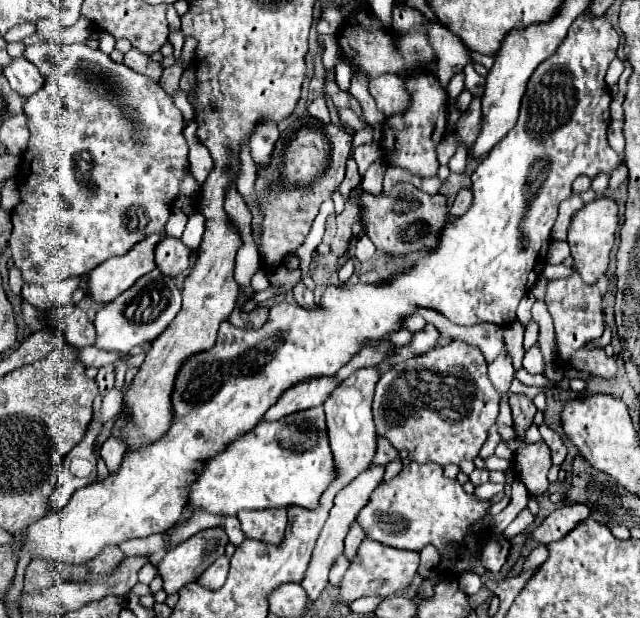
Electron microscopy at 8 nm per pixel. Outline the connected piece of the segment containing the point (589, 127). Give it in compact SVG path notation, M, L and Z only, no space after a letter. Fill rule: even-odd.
M580 16L574 20L574 24L570 26L568 30L568 36L564 38L564 42L558 46L558 50L546 58L538 68L536 72L532 74L530 82L528 82L528 88L526 88L526 94L522 98L522 108L520 108L520 118L516 122L516 126L490 150L490 154L480 162L480 166L474 170L472 174L472 192L474 192L474 204L472 208L460 216L460 218L452 218L448 222L448 226L442 230L442 240L438 244L438 248L434 248L426 260L420 260L414 268L410 268L406 274L402 276L394 276L390 284L382 284L382 286L374 286L372 284L354 284L354 286L328 286L324 296L322 296L322 304L320 308L316 308L314 312L308 312L300 306L294 306L294 304L288 304L288 302L276 302L272 308L270 308L270 318L266 322L264 328L260 330L244 330L244 328L236 328L232 326L228 320L224 320L220 324L220 330L218 330L218 340L214 344L212 350L206 350L206 352L198 352L194 356L190 356L188 360L184 360L184 364L180 366L178 374L176 374L176 384L174 384L174 390L172 390L172 424L170 424L170 430L156 442L150 442L146 446L140 446L136 450L128 450L124 454L124 460L120 464L120 470L114 472L114 474L108 474L104 480L100 482L92 482L84 488L78 488L68 506L62 508L60 512L48 512L42 520L30 524L30 528L26 528L22 532L22 540L16 542L16 554L22 556L24 552L30 554L30 558L38 558L38 560L50 560L50 562L60 562L62 566L82 566L90 560L94 560L106 546L118 546L120 542L124 540L130 540L130 538L140 538L140 536L150 536L150 534L156 534L156 532L166 532L170 530L182 516L182 508L186 506L186 496L188 496L188 484L194 480L194 472L200 468L200 464L204 460L208 460L210 456L218 454L228 442L232 442L236 436L252 430L260 420L262 416L268 412L270 406L274 406L274 402L280 398L280 394L306 380L306 378L314 378L314 376L330 376L330 374L336 374L360 348L364 342L368 340L378 340L394 330L400 328L400 322L402 318L406 316L412 316L414 314L414 308L416 306L426 306L426 308L434 308L438 312L442 312L448 320L452 320L454 324L462 324L462 326L470 326L470 324L478 324L478 322L496 322L496 324L512 324L516 320L516 308L518 308L518 302L520 298L534 286L534 282L538 280L538 276L542 274L542 268L546 264L546 252L548 252L548 246L550 246L550 232L552 232L552 226L558 218L558 206L562 200L570 198L570 192L572 192L572 182L580 176L580 174L586 174L590 178L596 178L600 172L604 174L612 174L620 164L624 164L624 158L614 152L608 144L608 126L610 126L610 92L608 92L608 86L604 82L604 74L606 74L606 68L608 64L616 58L616 48L618 48L618 32L612 28L612 24L600 16L600 18L588 18L588 16Z

